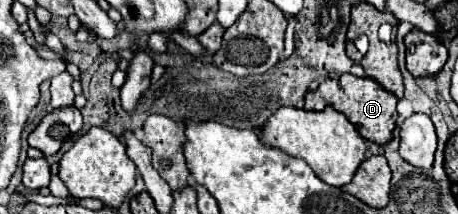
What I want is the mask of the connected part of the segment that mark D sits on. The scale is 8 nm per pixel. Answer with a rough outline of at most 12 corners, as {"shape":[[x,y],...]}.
{"shape":[[329,76],[305,110],[331,104],[363,138],[385,144],[397,98],[371,78]]}

